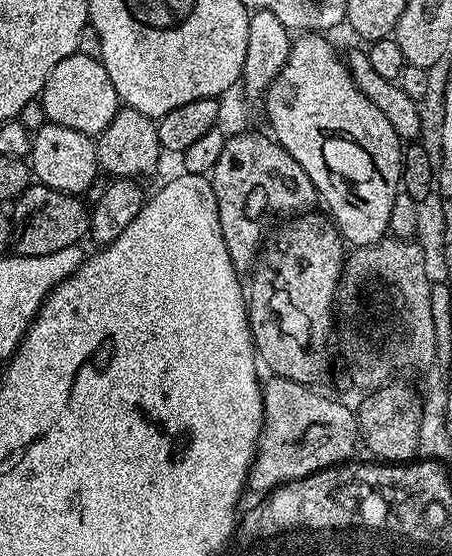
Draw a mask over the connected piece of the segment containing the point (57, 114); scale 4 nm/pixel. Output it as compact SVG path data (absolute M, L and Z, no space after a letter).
M80 53L61 59L61 63L57 63L53 71L49 71L41 100L50 124L73 127L73 131L81 131L92 139L98 137L101 131L105 131L109 123L113 123L113 115L117 115L121 107L117 91L109 80L102 61Z

